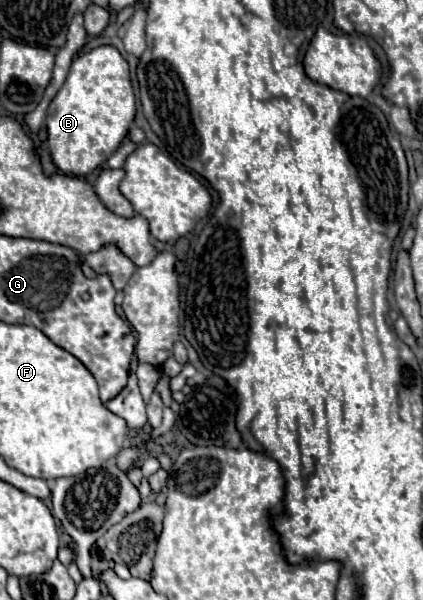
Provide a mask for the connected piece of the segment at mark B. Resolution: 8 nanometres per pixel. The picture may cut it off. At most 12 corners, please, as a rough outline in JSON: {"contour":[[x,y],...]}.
{"contour":[[112,45],[72,61],[48,107],[62,173],[104,165],[136,97]]}

